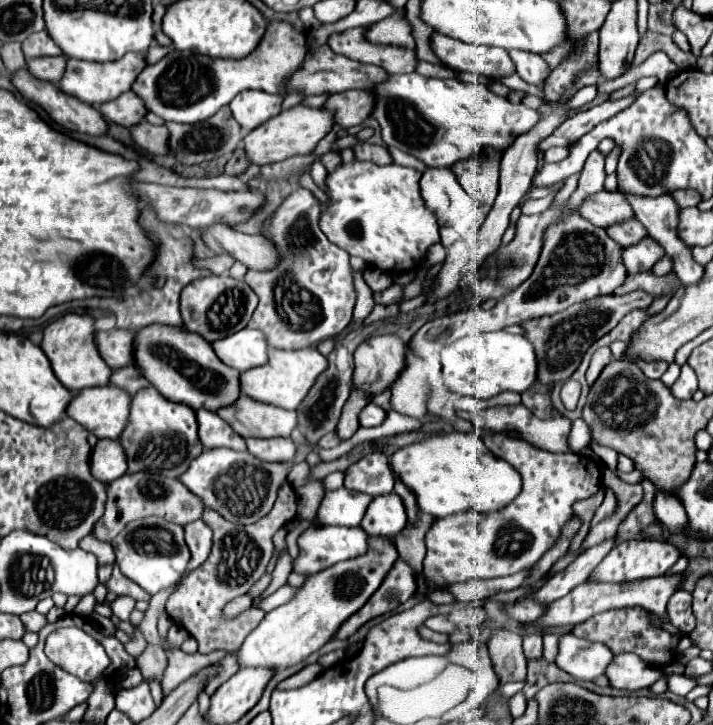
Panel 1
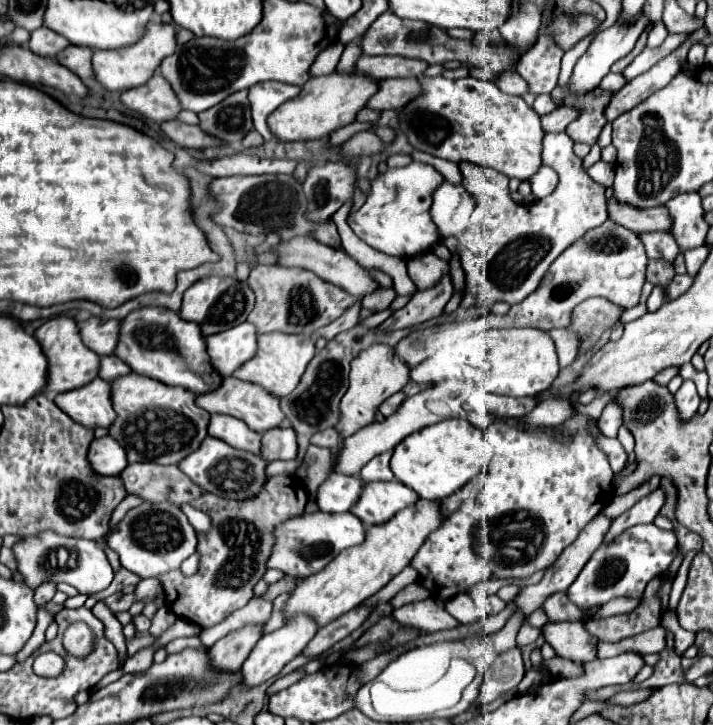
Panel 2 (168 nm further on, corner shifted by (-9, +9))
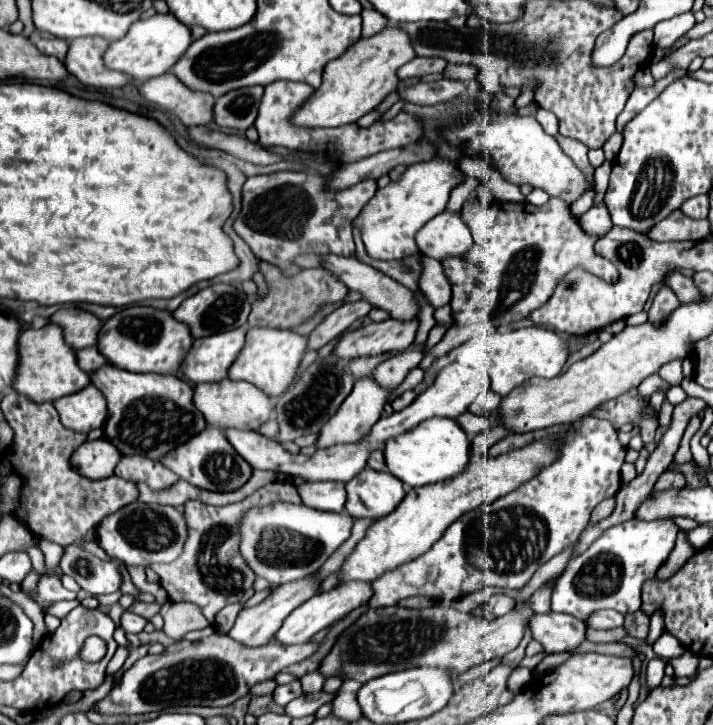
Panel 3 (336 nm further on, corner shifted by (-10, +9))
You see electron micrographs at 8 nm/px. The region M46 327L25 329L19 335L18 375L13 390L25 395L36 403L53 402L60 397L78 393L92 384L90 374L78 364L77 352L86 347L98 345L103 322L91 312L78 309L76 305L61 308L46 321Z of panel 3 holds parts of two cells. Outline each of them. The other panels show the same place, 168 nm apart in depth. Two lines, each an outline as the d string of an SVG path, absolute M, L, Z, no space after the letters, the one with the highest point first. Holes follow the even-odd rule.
M68 305L49 316L47 321L62 327L64 340L77 352L98 345L103 322L96 314L78 309L76 305Z
M46 321L46 327L25 329L19 335L18 375L14 380L13 390L25 395L36 403L53 402L60 397L78 393L92 384L90 374L83 371L78 364L77 351L69 347L64 340L62 327Z

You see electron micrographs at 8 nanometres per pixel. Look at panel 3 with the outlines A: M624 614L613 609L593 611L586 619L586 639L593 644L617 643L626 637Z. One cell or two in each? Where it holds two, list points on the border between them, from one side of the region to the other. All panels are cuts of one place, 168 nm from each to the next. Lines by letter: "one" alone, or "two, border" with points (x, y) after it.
A: two, border (622, 626), (615, 626), (609, 629), (587, 628)

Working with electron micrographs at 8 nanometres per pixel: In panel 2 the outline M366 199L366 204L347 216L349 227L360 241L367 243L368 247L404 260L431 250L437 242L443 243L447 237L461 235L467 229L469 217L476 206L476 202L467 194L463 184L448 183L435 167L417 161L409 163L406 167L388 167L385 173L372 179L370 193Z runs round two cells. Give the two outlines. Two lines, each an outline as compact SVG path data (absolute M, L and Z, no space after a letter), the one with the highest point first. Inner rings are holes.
M413 161L406 167L399 168L388 167L385 173L379 174L375 179L372 179L366 204L357 209L355 213L347 216L347 223L360 241L367 243L368 247L372 247L375 251L380 251L380 253L390 255L390 257L407 260L419 253L429 251L439 241L435 223L432 222L430 216L432 197L434 191L444 181L446 180L442 173L437 171L432 165L424 162Z
M444 183L433 193L430 216L436 226L436 234L439 243L443 243L447 237L457 237L467 229L469 217L475 209L476 202L467 194L467 190L461 183Z

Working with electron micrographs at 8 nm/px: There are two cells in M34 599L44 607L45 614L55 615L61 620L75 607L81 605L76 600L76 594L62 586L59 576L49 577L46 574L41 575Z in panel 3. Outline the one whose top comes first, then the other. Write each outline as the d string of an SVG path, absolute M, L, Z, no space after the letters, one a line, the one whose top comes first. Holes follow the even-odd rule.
M41 575L37 590L34 592L35 601L42 607L61 600L75 600L76 594L62 586L59 576Z
M61 600L61 602L54 602L52 604L48 604L48 606L44 607L44 613L49 615L55 615L59 619L63 619L70 613L70 611L74 610L75 607L81 605L80 602L75 600Z

